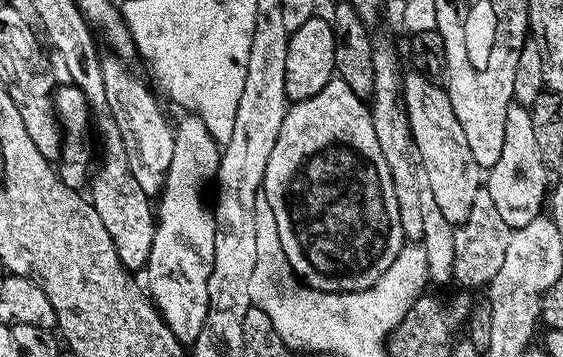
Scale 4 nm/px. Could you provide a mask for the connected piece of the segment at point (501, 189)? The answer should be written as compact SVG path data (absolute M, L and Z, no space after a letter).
M512 103L507 107L507 125L503 127L503 149L499 159L487 171L487 188L503 223L514 230L527 227L531 219L542 216L547 205L547 182L539 142L531 127L531 115L524 105Z

